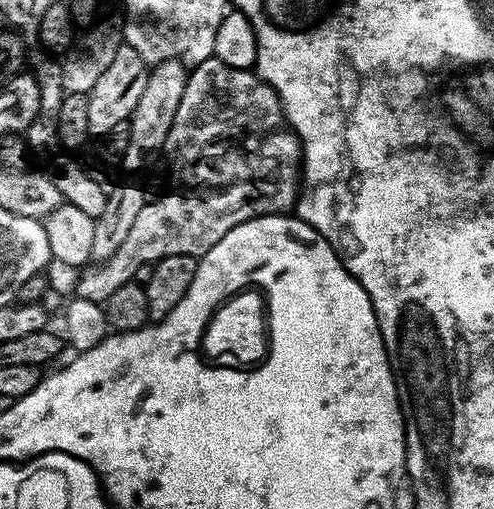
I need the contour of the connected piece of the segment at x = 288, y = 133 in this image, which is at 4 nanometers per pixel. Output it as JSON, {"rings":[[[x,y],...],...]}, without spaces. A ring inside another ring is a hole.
{"rings":[[[215,57],[195,64],[189,70],[182,101],[178,101],[178,113],[174,113],[174,125],[170,125],[166,155],[172,158],[172,171],[176,174],[176,191],[166,192],[161,199],[156,199],[153,203],[152,200],[145,202],[142,213],[138,213],[130,233],[126,233],[126,241],[118,245],[118,253],[114,253],[114,257],[83,268],[84,276],[76,283],[77,296],[102,305],[110,297],[110,293],[114,293],[114,289],[133,282],[142,265],[147,263],[155,265],[159,259],[175,255],[197,257],[205,255],[239,223],[245,223],[263,215],[291,212],[302,190],[300,141],[284,118],[278,93],[269,83],[262,82],[259,75],[251,70],[234,69]],[[229,145],[237,148],[244,167],[247,167],[246,177],[242,180],[246,186],[243,198],[240,198],[238,203],[219,208],[218,205],[211,203],[210,191],[207,184],[203,184],[199,179],[199,173],[206,165],[211,150],[222,149]]]}

